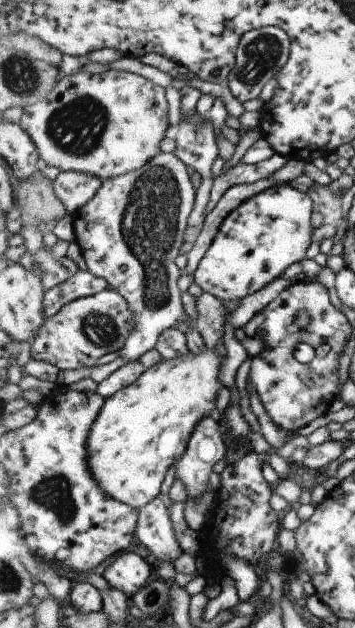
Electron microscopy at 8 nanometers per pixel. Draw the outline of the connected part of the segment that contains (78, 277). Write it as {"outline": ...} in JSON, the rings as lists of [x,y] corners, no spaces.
{"outline":[[[79,270],[70,280],[48,292],[45,299],[45,320],[50,321],[57,316],[64,306],[107,289],[111,289],[111,285],[105,277],[98,277],[90,270]]]}

